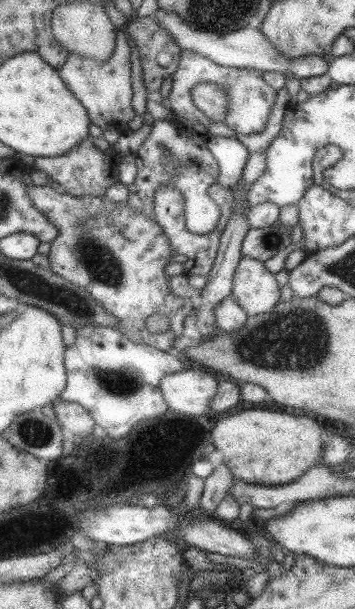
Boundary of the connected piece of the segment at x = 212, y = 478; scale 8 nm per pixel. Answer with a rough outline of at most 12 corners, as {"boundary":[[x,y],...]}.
{"boundary":[[222,463],[203,479],[199,507],[205,515],[227,495],[234,477]]}

